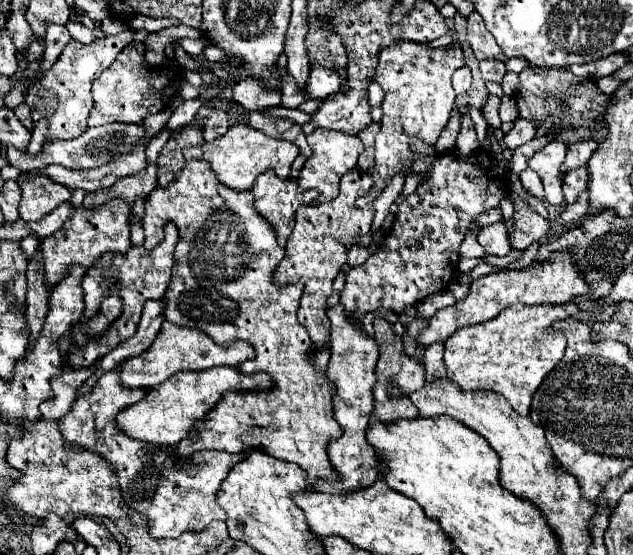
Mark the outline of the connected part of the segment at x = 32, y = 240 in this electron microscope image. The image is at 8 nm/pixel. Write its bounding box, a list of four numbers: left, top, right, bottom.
[19,235,41,259]

